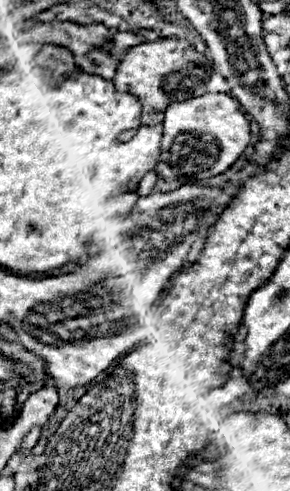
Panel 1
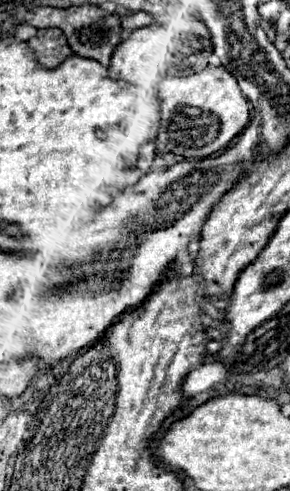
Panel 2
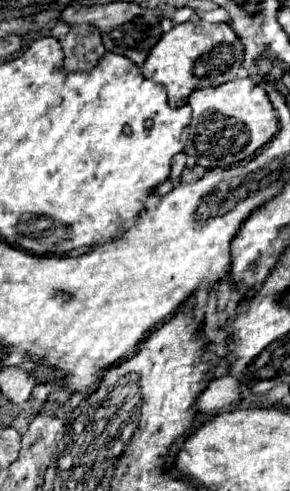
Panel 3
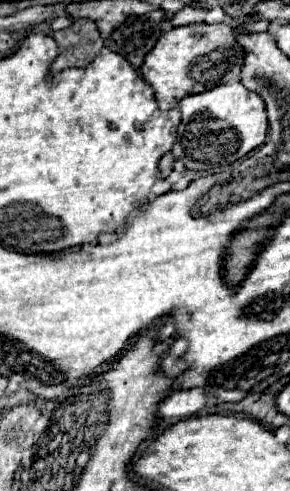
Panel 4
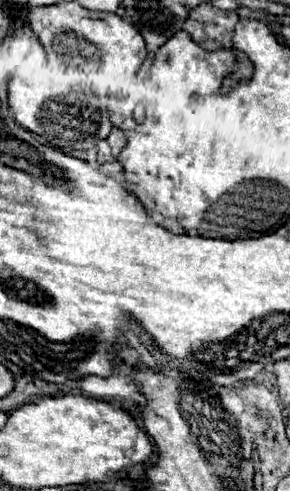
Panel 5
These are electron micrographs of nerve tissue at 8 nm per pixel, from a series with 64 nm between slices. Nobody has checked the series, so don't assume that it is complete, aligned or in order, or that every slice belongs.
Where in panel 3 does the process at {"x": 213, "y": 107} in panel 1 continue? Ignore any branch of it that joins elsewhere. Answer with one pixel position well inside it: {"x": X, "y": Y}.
{"x": 213, "y": 146}

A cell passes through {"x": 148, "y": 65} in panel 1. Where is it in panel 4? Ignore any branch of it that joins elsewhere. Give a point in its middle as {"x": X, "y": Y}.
{"x": 193, "y": 59}

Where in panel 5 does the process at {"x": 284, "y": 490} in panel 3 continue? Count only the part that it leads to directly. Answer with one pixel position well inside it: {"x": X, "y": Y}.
{"x": 66, "y": 440}

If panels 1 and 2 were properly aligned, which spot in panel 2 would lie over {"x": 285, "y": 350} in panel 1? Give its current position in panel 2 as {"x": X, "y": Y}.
{"x": 281, "y": 328}

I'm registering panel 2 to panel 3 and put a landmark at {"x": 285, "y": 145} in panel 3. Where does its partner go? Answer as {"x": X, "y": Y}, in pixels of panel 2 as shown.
{"x": 257, "y": 135}

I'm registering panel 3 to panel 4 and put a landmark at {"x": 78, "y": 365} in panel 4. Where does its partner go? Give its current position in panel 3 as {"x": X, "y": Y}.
{"x": 99, "y": 366}

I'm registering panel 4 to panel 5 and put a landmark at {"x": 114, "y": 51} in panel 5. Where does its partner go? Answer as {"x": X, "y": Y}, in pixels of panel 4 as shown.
{"x": 177, "y": 66}

